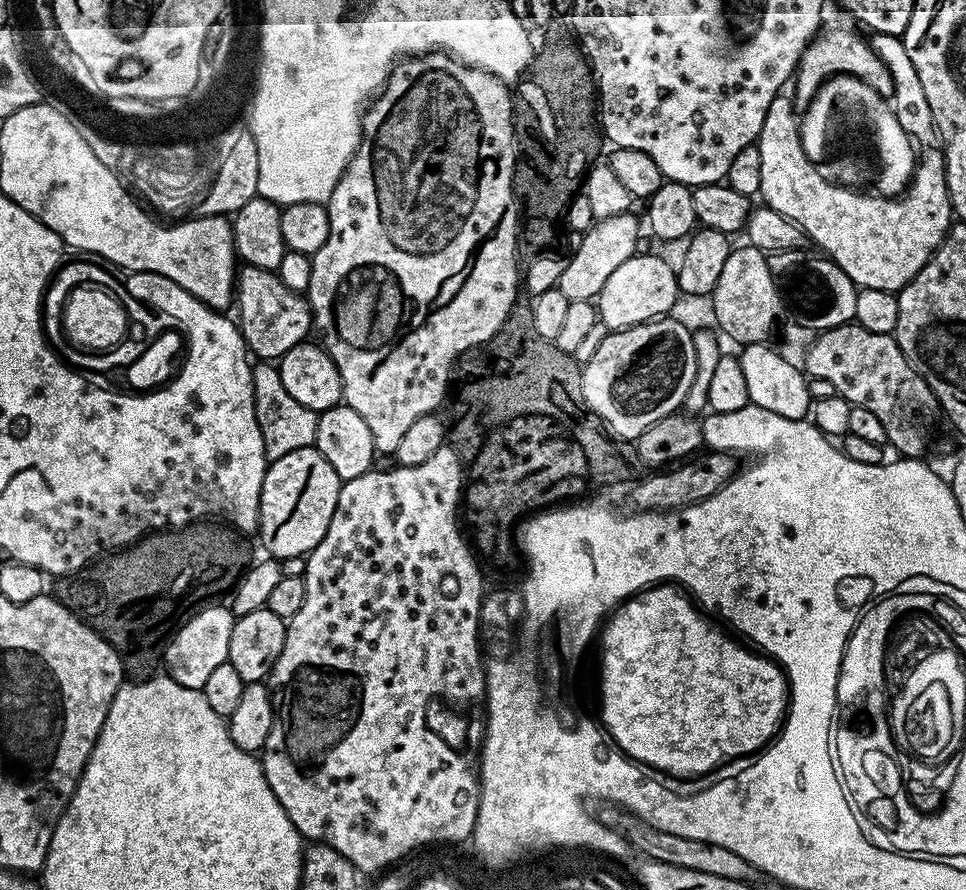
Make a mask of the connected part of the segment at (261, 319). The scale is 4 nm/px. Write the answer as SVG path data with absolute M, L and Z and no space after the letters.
M244 266L239 269L234 289L235 308L249 353L253 357L260 356L256 358L264 362L279 361L294 346L305 343L314 328L312 307L307 299L284 285L277 273L267 268Z

